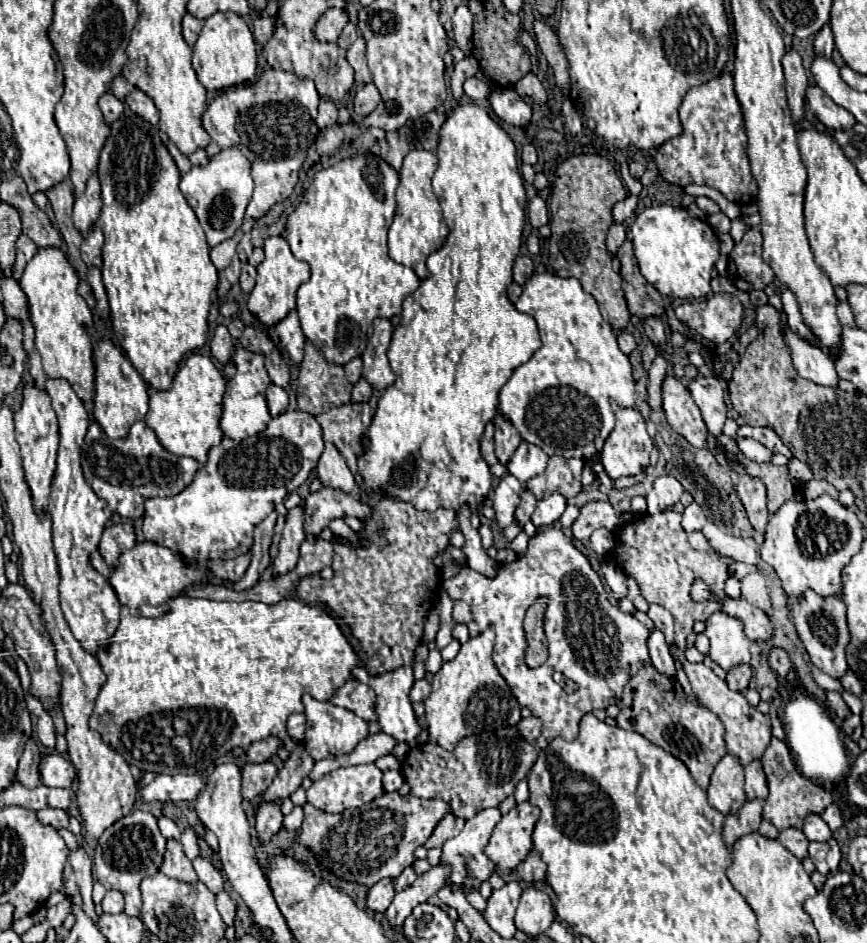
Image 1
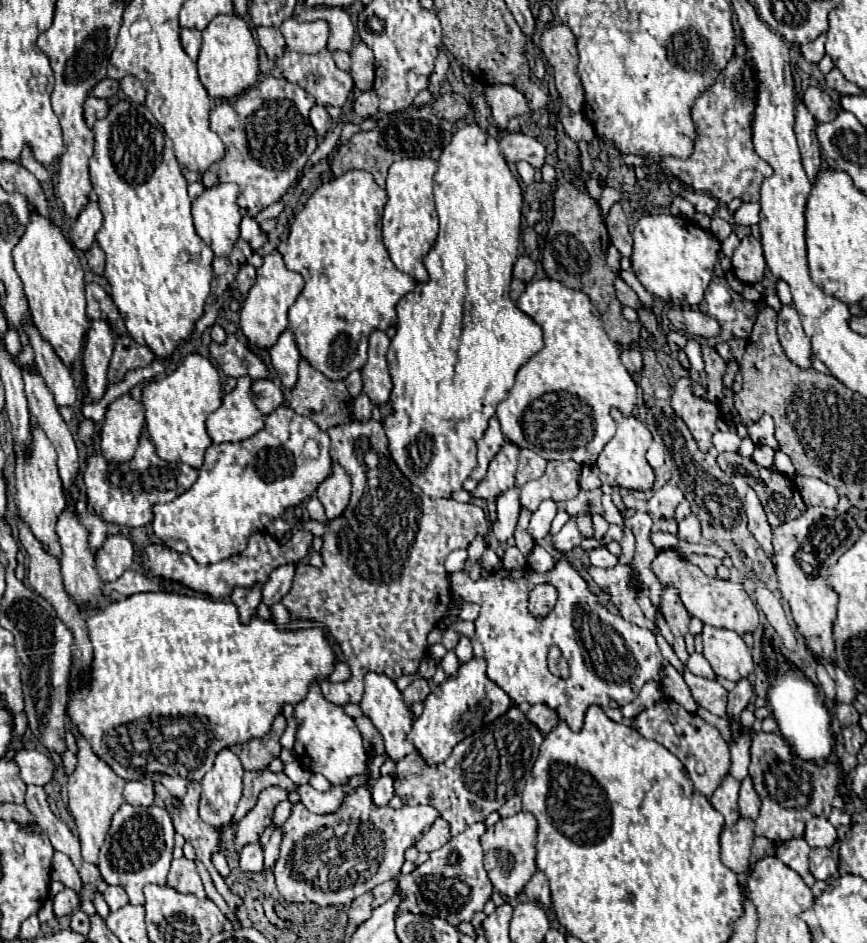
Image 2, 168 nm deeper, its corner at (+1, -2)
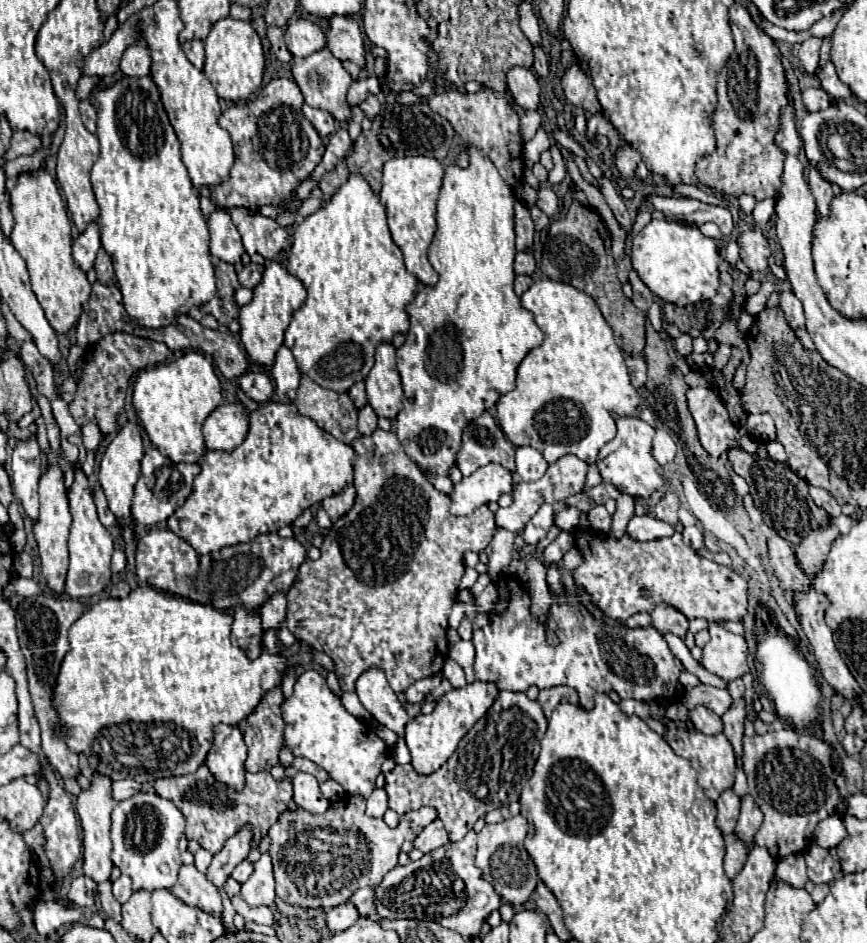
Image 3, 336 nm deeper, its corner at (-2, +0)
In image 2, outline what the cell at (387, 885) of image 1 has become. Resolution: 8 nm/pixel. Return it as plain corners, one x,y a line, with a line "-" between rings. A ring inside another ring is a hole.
367,892
351,902
351,906
347,908
347,922
349,922
349,926
359,926
369,916
371,916
371,892

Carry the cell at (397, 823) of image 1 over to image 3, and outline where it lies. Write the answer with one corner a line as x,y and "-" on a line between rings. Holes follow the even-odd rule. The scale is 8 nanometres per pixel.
348,796
336,800
324,814
310,814
304,808
286,810
268,830
272,844
270,856
276,878
276,896
290,906
330,910
348,902
348,898
364,886
378,886
386,872
398,864
402,842
408,838
400,828
424,828
436,820
438,812
430,806
412,810
402,818
398,828
390,828
384,818
366,816
366,800

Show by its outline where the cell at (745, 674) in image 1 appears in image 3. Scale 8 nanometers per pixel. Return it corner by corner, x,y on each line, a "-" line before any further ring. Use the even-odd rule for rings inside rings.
734,700
732,706
724,712
724,736
730,740
736,752
736,764
742,764
742,736
744,736
744,720
746,720
746,700

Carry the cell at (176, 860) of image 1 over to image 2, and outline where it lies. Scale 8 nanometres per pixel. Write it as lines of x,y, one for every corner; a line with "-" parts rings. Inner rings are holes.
179,858
179,860
171,862
171,870
169,870
169,876
167,876
167,886
171,886
177,892
183,892
183,894
193,894
197,898
207,898
201,876
195,868
195,862
187,860
187,858

